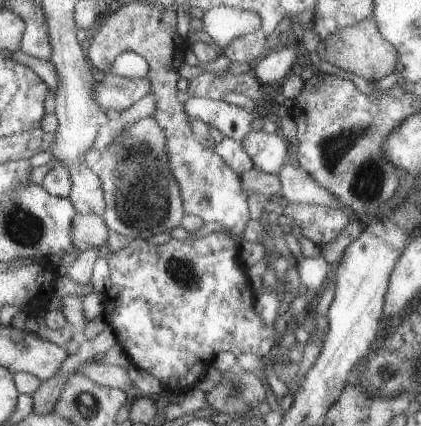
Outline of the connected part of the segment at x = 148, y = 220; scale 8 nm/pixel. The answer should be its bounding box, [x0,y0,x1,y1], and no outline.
[96,115,184,239]

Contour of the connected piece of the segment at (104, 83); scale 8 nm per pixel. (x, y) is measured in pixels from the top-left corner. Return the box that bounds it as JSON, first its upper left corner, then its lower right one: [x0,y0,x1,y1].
[93,72,151,112]

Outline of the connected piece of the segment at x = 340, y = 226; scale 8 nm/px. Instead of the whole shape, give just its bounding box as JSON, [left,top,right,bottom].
[282,203,351,248]

